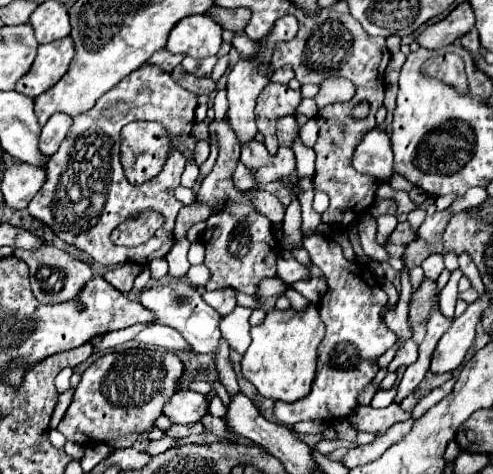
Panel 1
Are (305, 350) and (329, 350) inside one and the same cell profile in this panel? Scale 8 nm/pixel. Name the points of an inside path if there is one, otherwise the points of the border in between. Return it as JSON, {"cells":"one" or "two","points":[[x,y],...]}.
{"cells":"two","points":[[274,400],[293,403],[298,401],[298,399],[303,399],[311,391],[317,367],[317,348],[325,335],[325,325],[320,317],[319,304]]}

